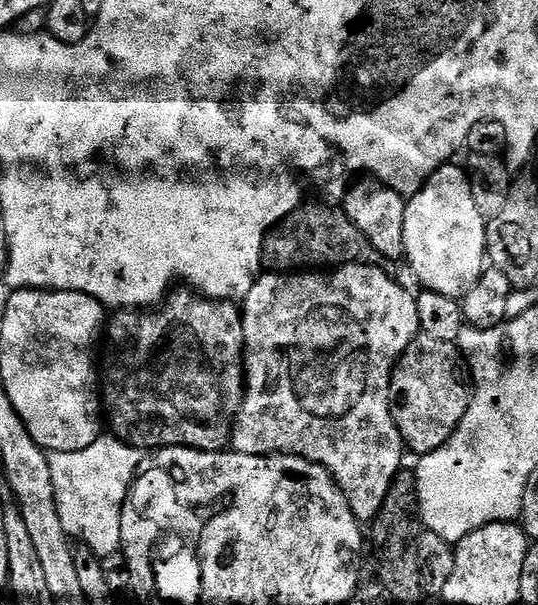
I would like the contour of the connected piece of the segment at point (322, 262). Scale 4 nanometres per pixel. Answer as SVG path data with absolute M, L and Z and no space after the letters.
M304 203L268 233L263 244L263 269L273 273L336 271L343 265L378 265L385 259L365 239L342 208L331 203Z

